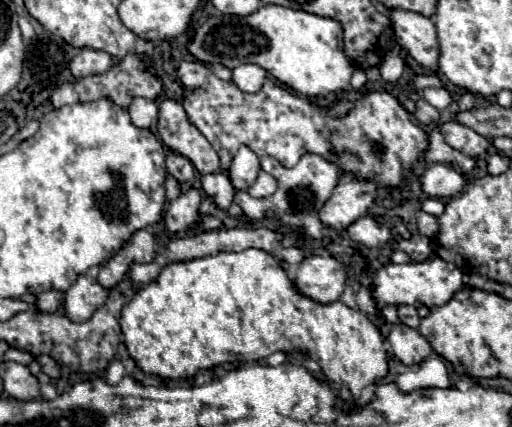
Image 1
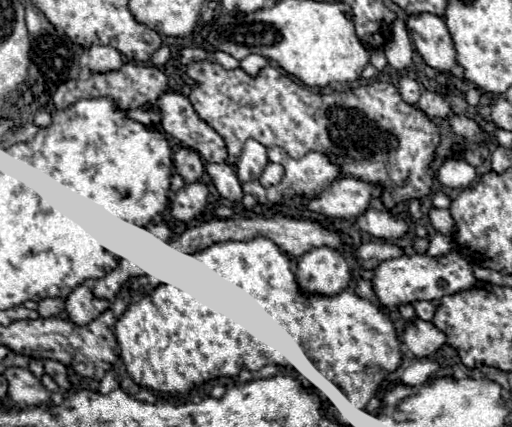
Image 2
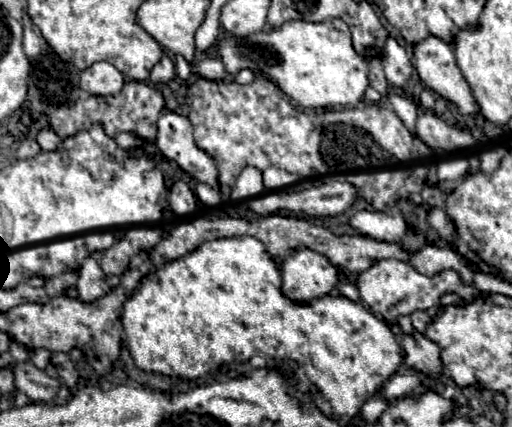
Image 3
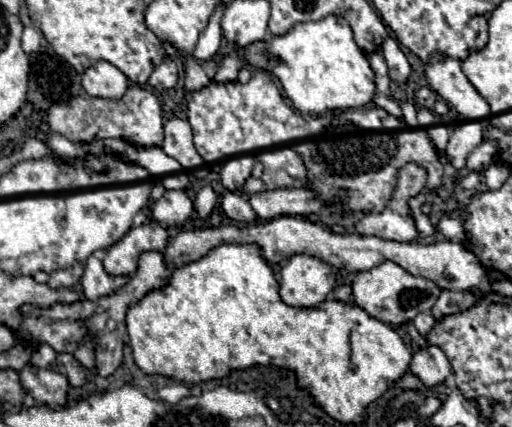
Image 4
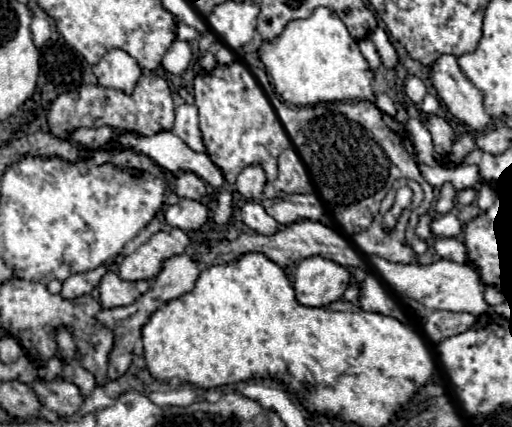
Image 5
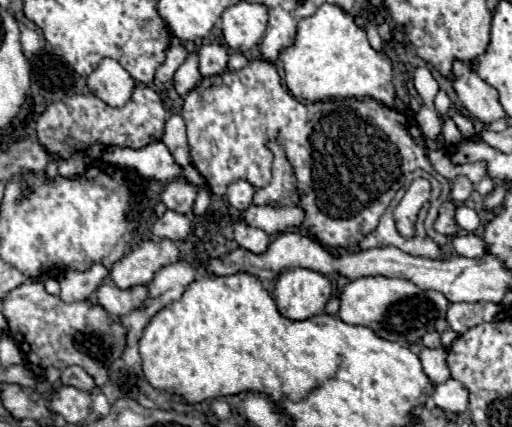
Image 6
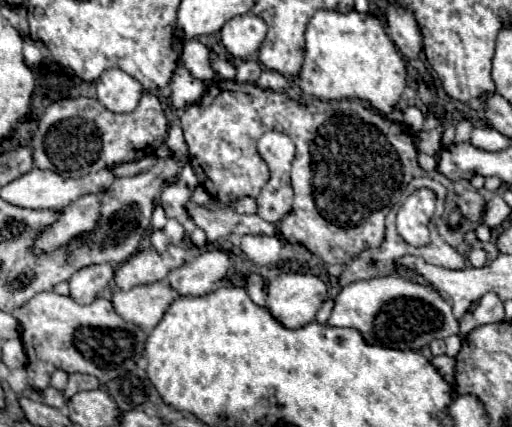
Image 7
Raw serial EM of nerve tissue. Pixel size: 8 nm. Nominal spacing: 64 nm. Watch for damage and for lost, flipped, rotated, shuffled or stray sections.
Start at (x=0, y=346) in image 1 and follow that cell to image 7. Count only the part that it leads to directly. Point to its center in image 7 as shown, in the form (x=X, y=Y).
(x=14, y=357)

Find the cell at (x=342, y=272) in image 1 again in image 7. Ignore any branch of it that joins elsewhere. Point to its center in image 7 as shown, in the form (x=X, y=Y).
(x=295, y=300)

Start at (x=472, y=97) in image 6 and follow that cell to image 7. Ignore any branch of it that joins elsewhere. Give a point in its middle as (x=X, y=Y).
(x=500, y=113)

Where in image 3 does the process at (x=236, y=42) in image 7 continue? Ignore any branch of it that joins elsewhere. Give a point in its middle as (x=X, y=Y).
(x=248, y=13)

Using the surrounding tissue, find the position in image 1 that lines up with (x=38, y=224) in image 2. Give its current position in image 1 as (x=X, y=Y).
(x=46, y=213)

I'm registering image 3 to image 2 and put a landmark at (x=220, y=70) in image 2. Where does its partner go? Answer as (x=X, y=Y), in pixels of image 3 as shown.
(x=218, y=87)

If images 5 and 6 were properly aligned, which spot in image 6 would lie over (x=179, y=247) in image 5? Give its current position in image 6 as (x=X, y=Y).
(x=165, y=256)

